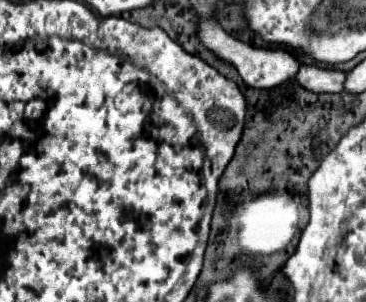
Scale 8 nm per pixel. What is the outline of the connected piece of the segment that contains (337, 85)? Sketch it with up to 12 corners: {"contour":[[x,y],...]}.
{"contour":[[301,67],[295,81],[313,93],[341,93],[347,73]]}

